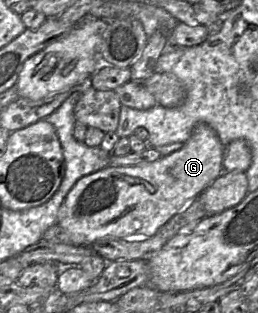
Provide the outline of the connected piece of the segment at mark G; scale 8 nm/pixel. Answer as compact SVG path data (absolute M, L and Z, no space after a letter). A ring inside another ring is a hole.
M200 123L182 148L170 155L138 166L107 166L80 178L60 206L57 224L65 232L69 243L76 246L90 246L102 238L125 240L132 235L145 235L150 238L225 171L224 153L225 146L217 133L208 124Z

